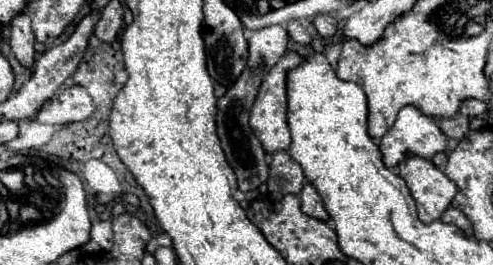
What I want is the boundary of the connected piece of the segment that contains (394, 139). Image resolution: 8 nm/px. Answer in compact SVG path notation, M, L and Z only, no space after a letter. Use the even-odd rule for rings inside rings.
M405 105L393 127L379 141L383 163L387 167L397 167L407 155L419 155L431 159L435 153L445 151L447 137L437 127L433 117L421 113L413 105Z

